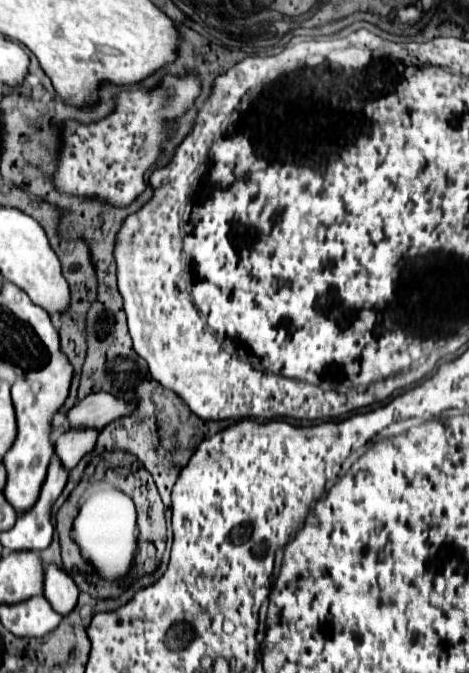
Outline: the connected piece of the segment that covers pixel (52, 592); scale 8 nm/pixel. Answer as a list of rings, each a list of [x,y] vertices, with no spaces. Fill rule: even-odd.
[[[46,565],[44,577],[44,597],[60,615],[70,613],[78,603],[78,587],[66,571],[60,571],[56,565]]]

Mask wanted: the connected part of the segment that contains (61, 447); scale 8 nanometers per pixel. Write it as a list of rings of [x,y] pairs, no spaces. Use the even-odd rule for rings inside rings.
[[[70,429],[68,433],[62,433],[56,441],[56,455],[62,465],[72,471],[86,453],[94,451],[98,435],[98,429]]]

